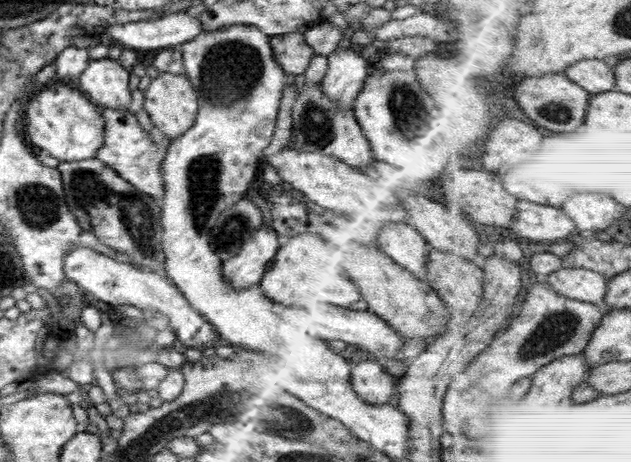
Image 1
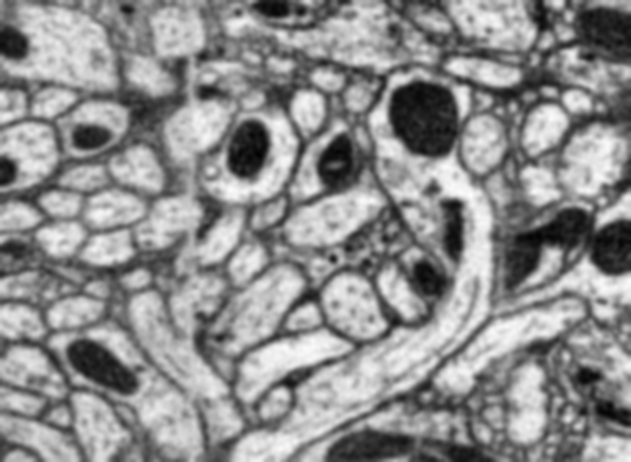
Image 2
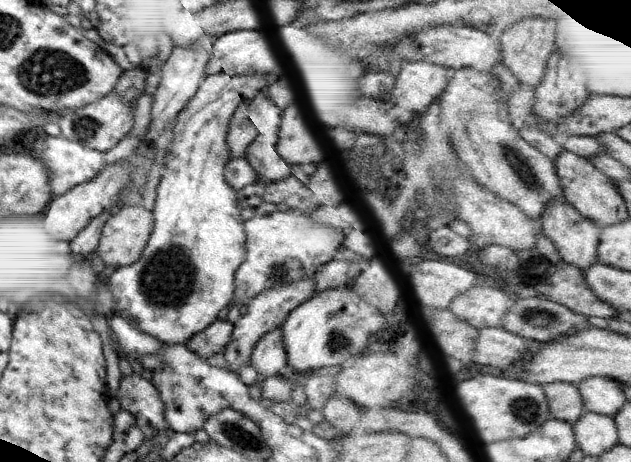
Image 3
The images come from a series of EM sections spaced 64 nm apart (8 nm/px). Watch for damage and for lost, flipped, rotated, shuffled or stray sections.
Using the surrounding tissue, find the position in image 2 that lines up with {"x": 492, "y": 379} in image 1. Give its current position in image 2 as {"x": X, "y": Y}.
{"x": 154, "y": 405}

